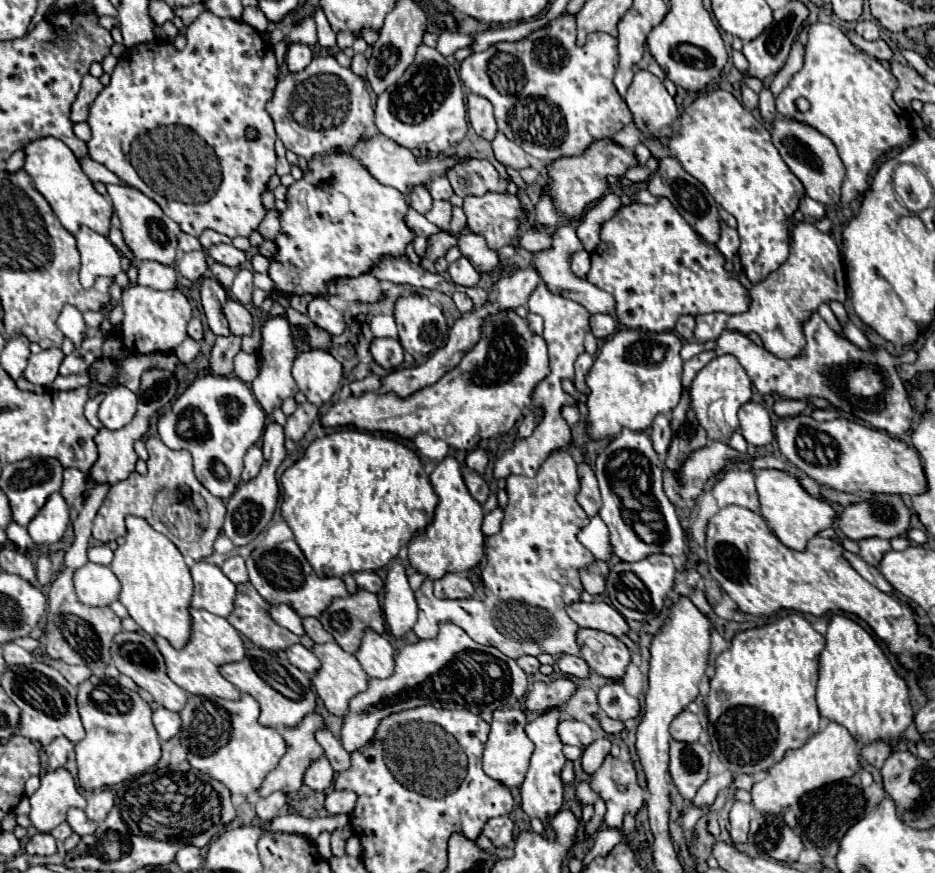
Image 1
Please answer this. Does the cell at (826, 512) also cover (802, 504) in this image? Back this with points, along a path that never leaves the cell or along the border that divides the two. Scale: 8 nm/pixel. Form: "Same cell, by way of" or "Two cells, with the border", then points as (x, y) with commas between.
Same cell, by way of (813, 507)

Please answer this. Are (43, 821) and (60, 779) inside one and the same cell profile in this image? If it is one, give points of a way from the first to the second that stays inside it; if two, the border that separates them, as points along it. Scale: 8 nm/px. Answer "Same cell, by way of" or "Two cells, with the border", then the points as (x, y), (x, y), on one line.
Same cell, by way of (45, 800)

